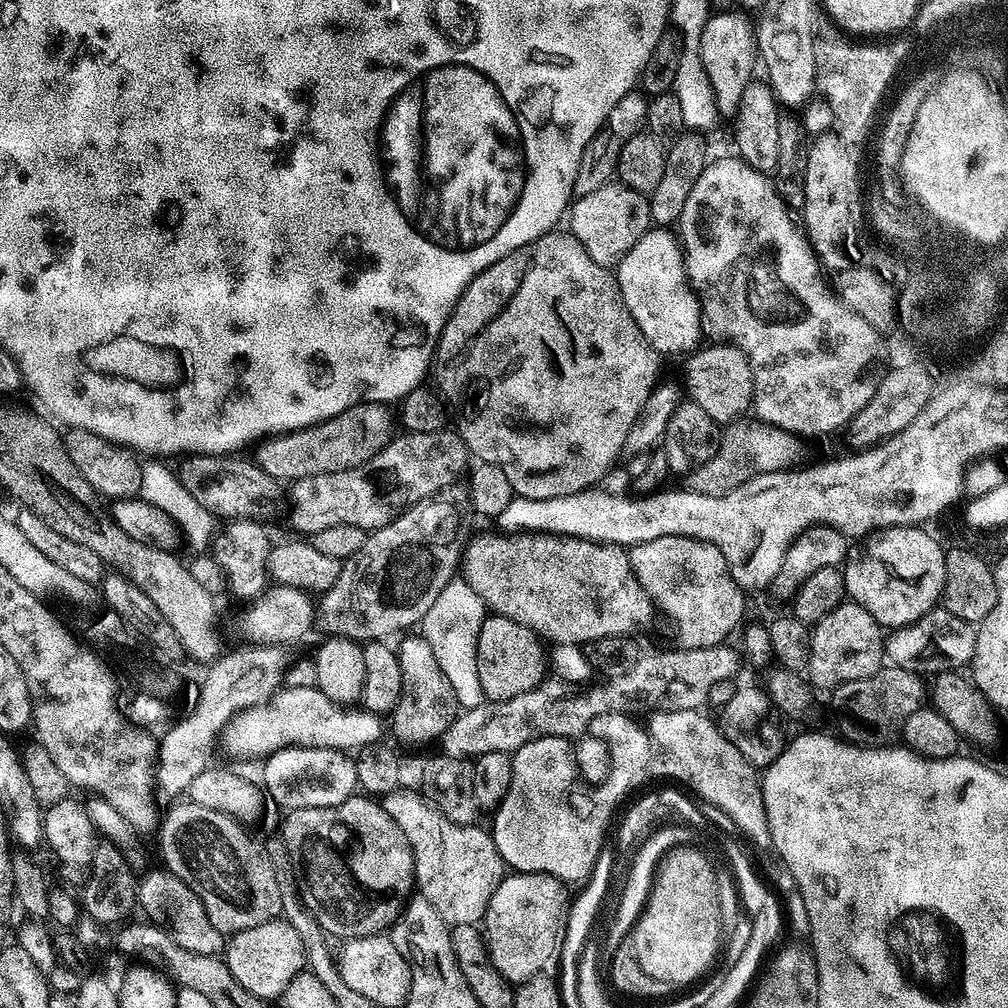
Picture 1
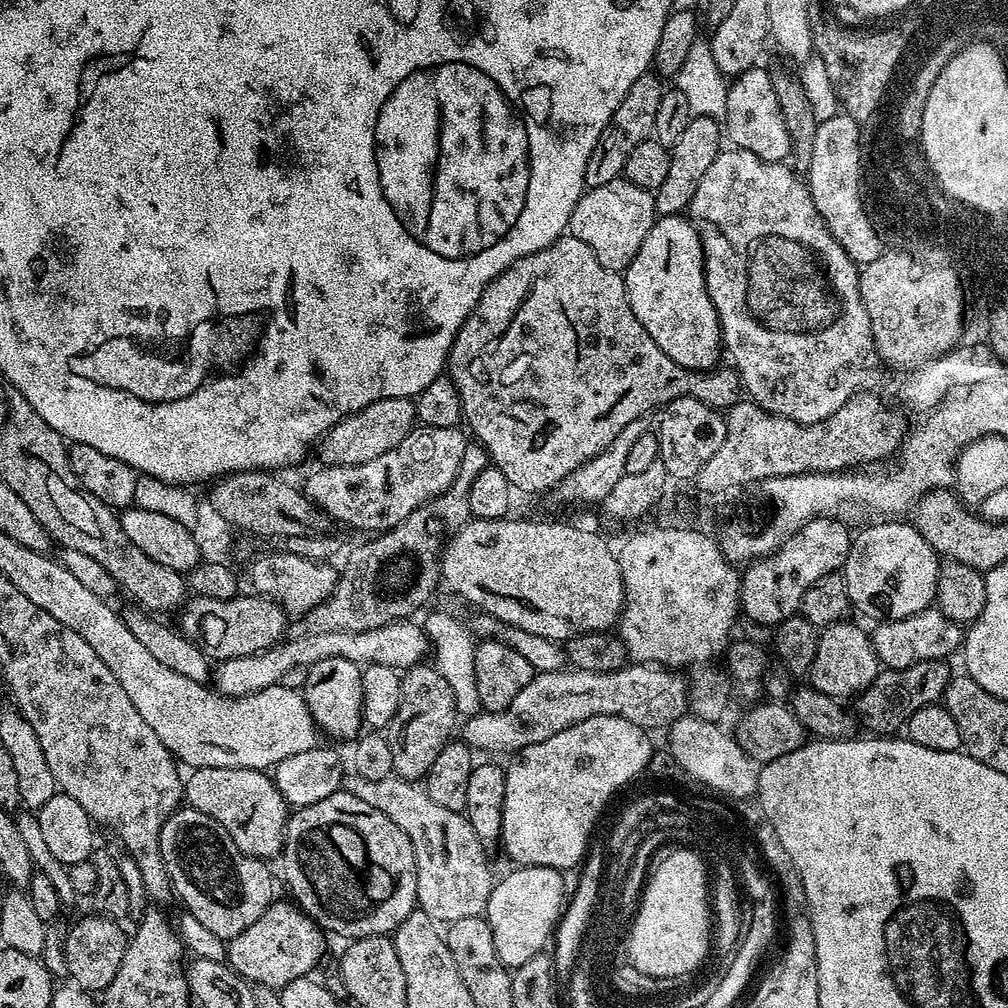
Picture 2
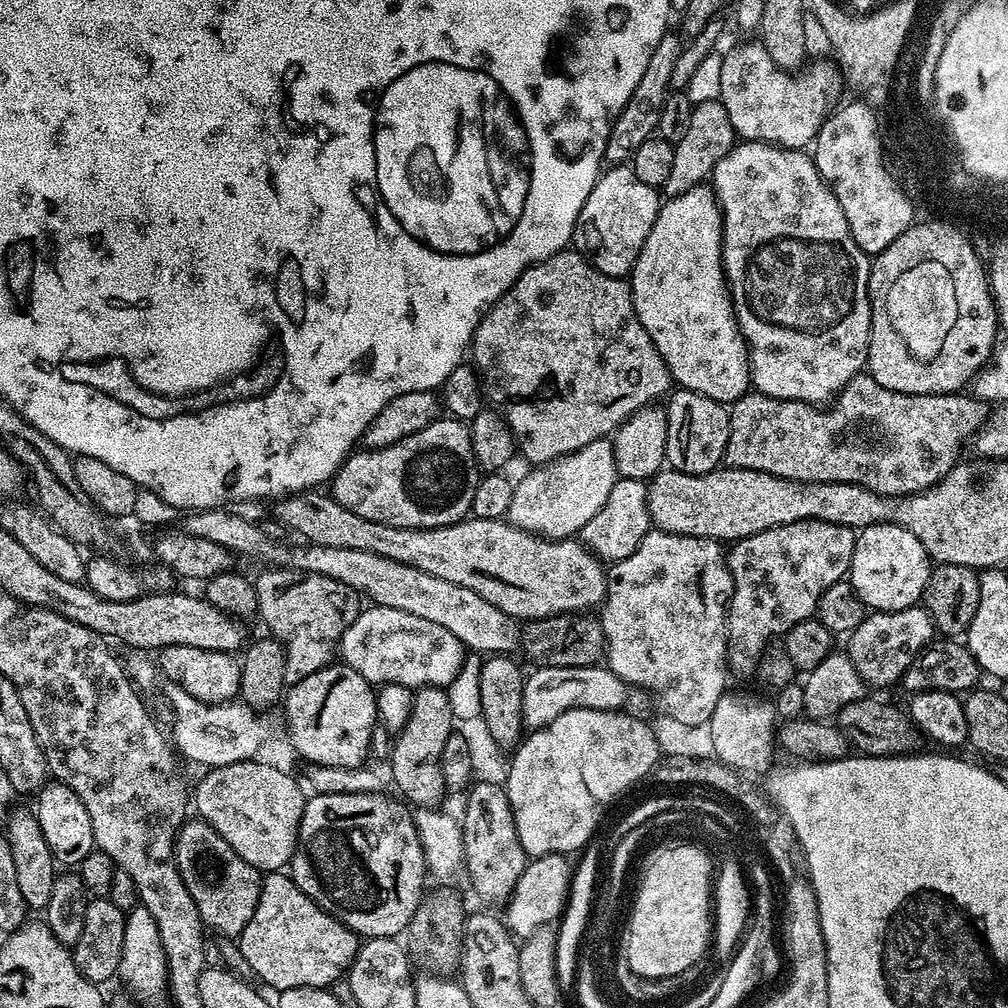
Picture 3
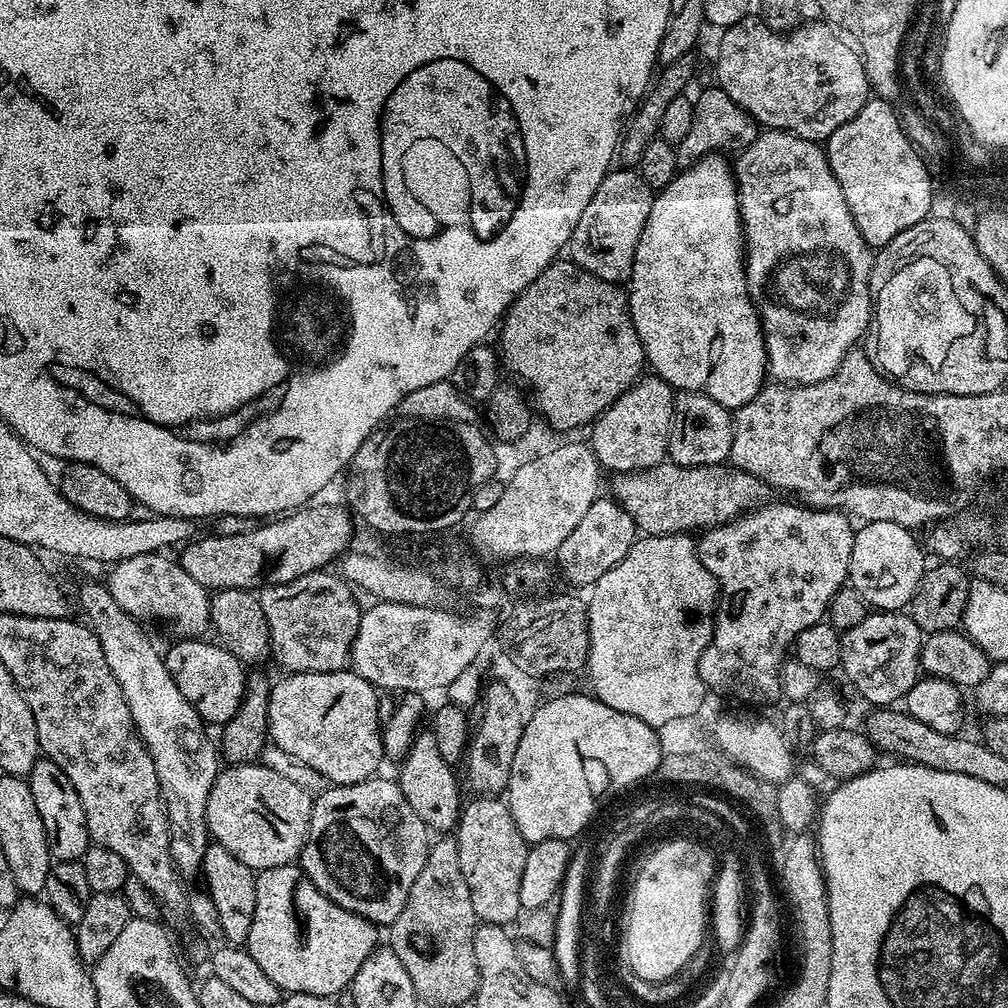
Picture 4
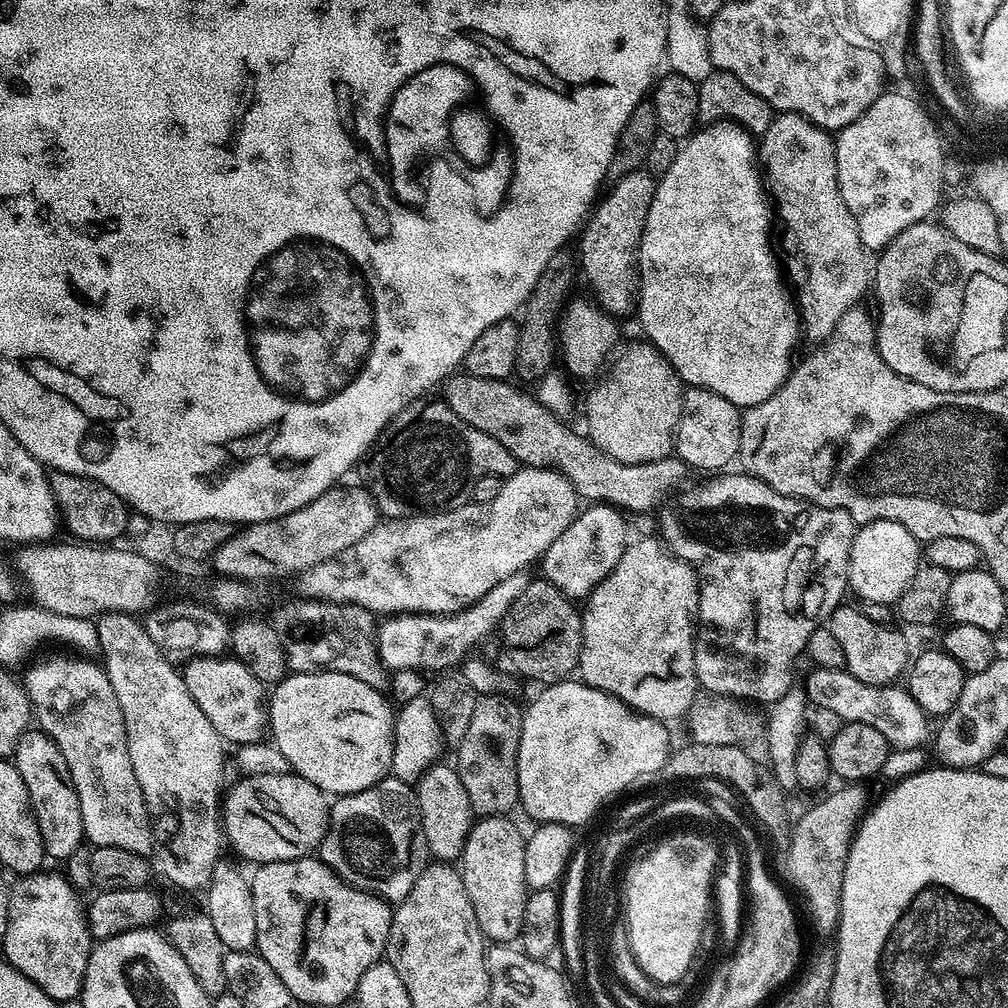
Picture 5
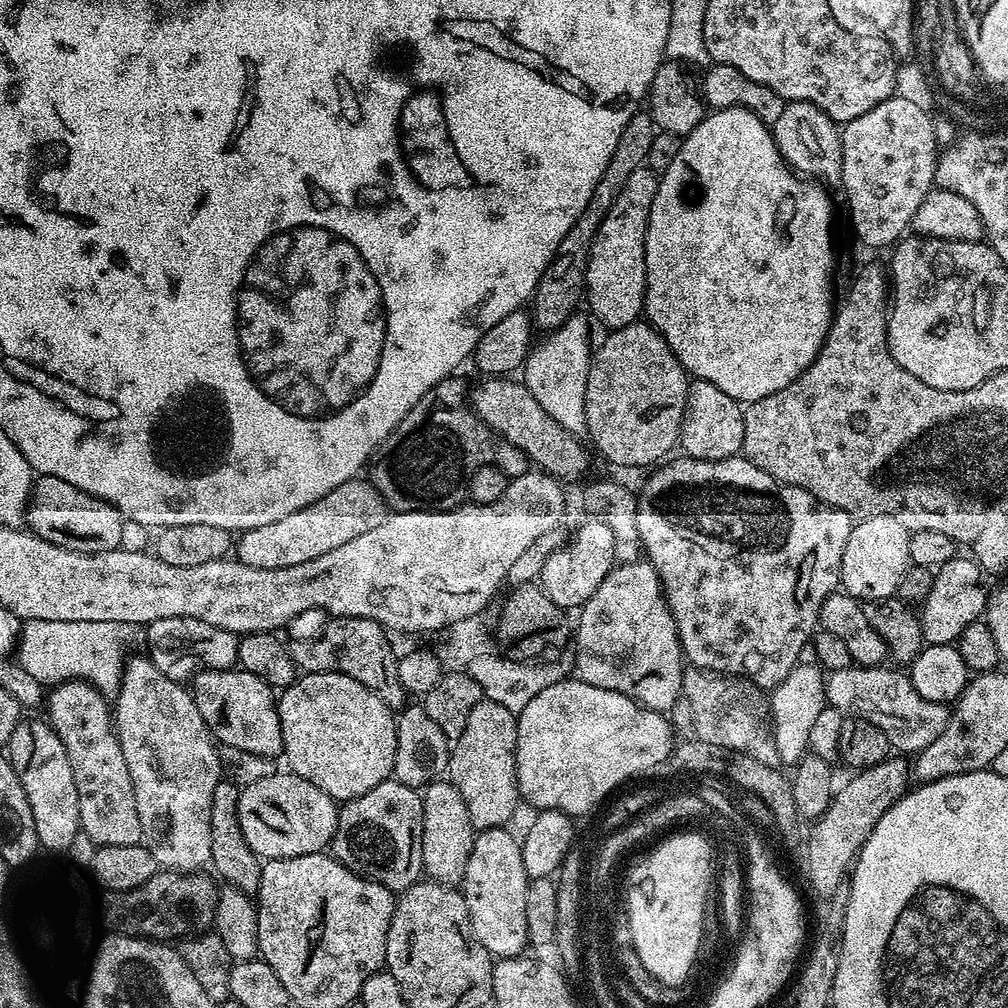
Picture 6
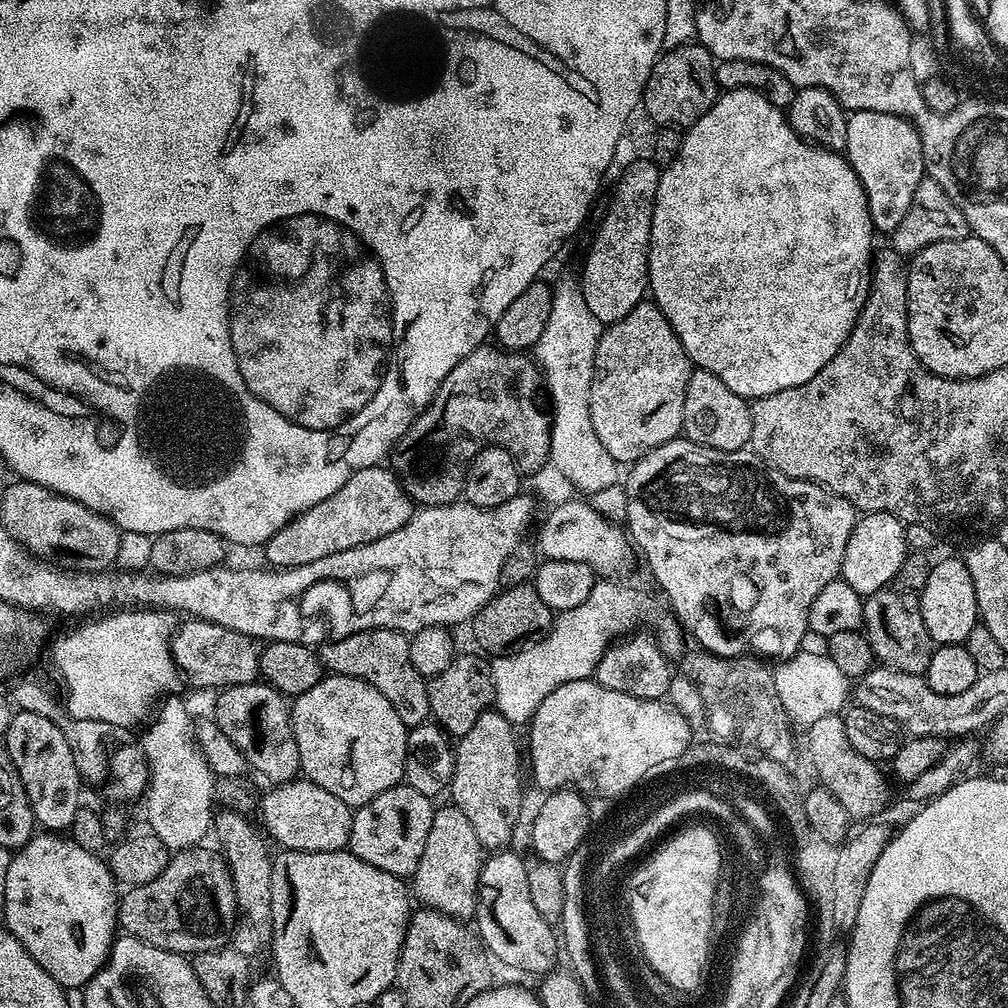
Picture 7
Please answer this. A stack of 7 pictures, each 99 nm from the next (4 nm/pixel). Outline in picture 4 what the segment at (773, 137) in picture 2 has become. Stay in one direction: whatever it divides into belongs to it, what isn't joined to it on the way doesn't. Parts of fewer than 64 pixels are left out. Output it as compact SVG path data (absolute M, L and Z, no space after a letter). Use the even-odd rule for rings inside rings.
M749 18L738 22L732 28L723 29L721 36L724 37L721 38L720 49L716 52L715 83L726 94L730 94L730 98L734 98L734 102L738 102L738 106L742 106L742 110L746 110L748 115L756 121L757 125L763 126L768 130L777 128L783 132L792 132L795 136L801 136L807 140L827 141L828 136L834 134L834 130L838 130L838 126L850 122L850 118L854 118L854 114L858 114L858 110L862 110L862 106L866 106L866 102L870 99L870 85L863 60L860 59L858 54L850 50L845 40L842 39L841 33L827 22L804 22L785 34L776 32L759 19L756 19L757 21L755 19Z

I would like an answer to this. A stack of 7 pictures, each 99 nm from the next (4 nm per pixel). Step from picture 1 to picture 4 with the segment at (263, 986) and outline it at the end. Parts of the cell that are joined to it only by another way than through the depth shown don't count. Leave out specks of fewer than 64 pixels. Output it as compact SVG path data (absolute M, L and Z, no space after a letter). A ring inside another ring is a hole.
M295 863L255 873L254 922L246 949L281 993L322 994L335 998L351 985L362 962L376 951L377 925L338 906Z

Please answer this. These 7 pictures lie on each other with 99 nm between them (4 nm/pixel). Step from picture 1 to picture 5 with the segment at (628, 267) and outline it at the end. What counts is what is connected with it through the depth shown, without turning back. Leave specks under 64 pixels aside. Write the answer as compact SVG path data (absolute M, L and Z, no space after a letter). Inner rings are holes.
M731 122L709 124L693 131L679 145L670 170L666 170L664 175L659 177L656 193L650 202L650 214L646 214L646 226L640 243L638 312L640 308L640 328L648 335L645 336L647 343L668 359L672 369L687 387L705 388L714 394L722 394L726 402L734 402L741 410L758 406L758 402L766 402L770 394L774 394L781 388L794 364L792 347L796 344L796 335L799 337L802 332L798 310L786 287L778 256L776 260L775 254L772 253L772 220L774 224L774 212L770 207L765 185L762 183L762 172L758 167L758 148L753 137L739 125Z

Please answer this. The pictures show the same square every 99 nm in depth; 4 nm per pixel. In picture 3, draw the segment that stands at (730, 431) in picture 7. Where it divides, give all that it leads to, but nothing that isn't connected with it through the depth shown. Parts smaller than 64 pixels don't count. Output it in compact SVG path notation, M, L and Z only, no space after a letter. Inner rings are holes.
M680 388L667 397L666 411L668 421L664 459L667 467L686 474L706 474L721 467L726 442L730 438L729 409L714 398L706 398L706 394Z

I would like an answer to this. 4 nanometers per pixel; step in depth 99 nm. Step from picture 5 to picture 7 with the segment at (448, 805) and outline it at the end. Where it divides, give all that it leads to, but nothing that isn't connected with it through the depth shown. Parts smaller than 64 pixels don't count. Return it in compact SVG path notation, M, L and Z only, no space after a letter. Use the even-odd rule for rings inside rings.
M455 806L447 807L437 807L432 813L426 850L422 850L414 877L414 896L421 900L419 903L425 908L436 909L455 918L471 917L476 910L482 849L466 814Z

